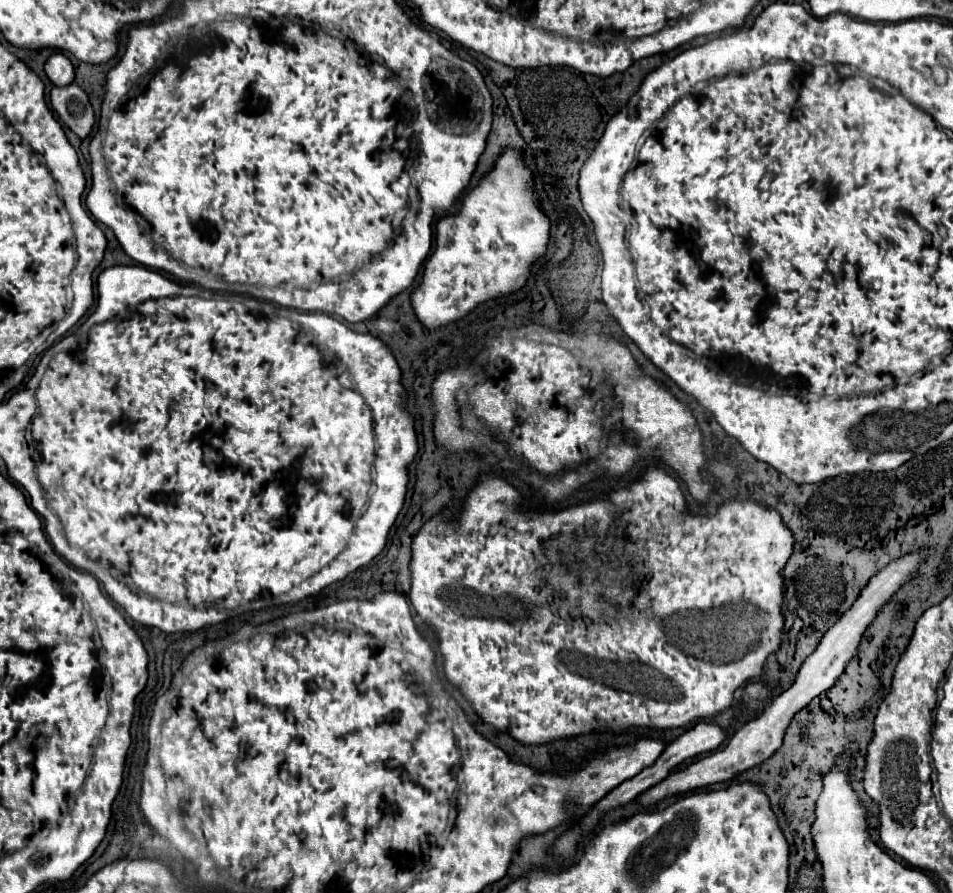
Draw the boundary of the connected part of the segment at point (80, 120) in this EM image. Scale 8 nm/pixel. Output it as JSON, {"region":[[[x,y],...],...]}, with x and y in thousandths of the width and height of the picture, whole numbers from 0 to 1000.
{"region":[[[73,94],[69,99],[55,99],[52,114],[55,114],[55,121],[61,128],[61,132],[82,155],[88,157],[94,150],[94,146],[99,141],[99,123],[94,119],[90,103],[84,96]]]}

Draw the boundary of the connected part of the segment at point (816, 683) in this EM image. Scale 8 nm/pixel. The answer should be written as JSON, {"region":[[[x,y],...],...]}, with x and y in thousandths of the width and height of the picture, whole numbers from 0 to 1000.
{"region":[[[957,618],[957,620],[949,623],[949,625],[938,627],[930,636],[925,636],[911,652],[911,656],[905,661],[905,665],[896,674],[896,679],[871,703],[871,708],[865,710],[860,723],[856,726],[856,730],[852,735],[846,737],[846,744],[842,744],[842,748],[839,748],[839,753],[835,757],[835,764],[825,775],[821,775],[818,779],[814,779],[810,784],[810,788],[793,806],[787,806],[781,813],[776,813],[772,817],[772,822],[768,824],[768,829],[764,831],[762,838],[758,838],[758,840],[753,840],[753,842],[749,842],[749,844],[745,844],[745,847],[741,847],[741,849],[737,849],[737,851],[720,858],[714,865],[705,865],[699,873],[695,873],[693,878],[684,880],[680,887],[676,887],[674,891],[669,891],[669,896],[674,900],[682,900],[682,898],[690,898],[690,896],[695,896],[699,891],[705,891],[705,889],[730,885],[730,882],[745,880],[745,878],[751,878],[751,876],[764,876],[772,867],[776,867],[781,862],[787,862],[787,860],[800,856],[802,851],[806,851],[821,835],[823,817],[827,815],[831,802],[837,795],[842,795],[852,782],[856,782],[858,777],[867,775],[877,764],[877,759],[886,753],[888,744],[898,735],[898,728],[900,728],[900,721],[902,721],[902,714],[905,714],[907,705],[915,699],[915,694],[919,692],[921,683],[940,665],[940,661],[951,649],[955,649],[955,645],[963,638],[963,632],[965,629],[967,629],[967,623],[963,618]]]}

